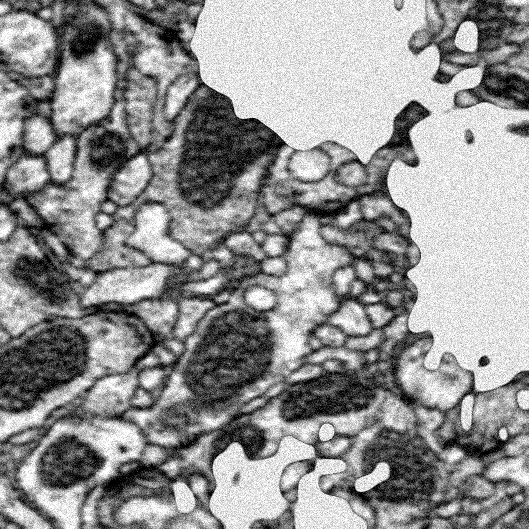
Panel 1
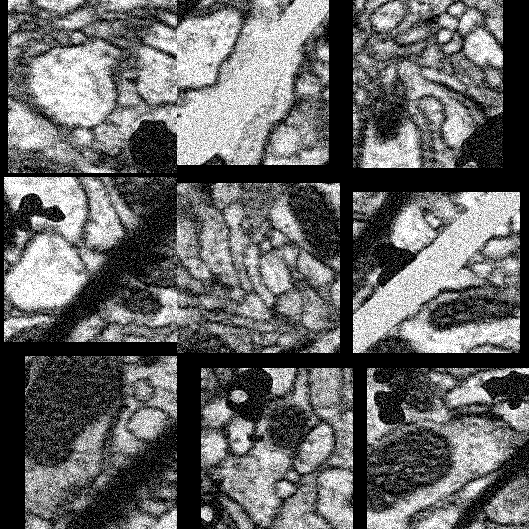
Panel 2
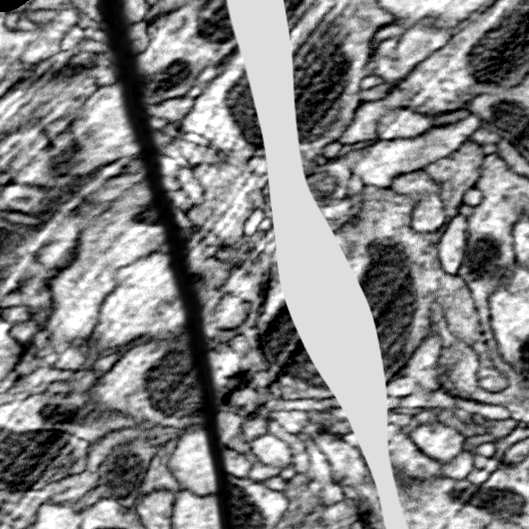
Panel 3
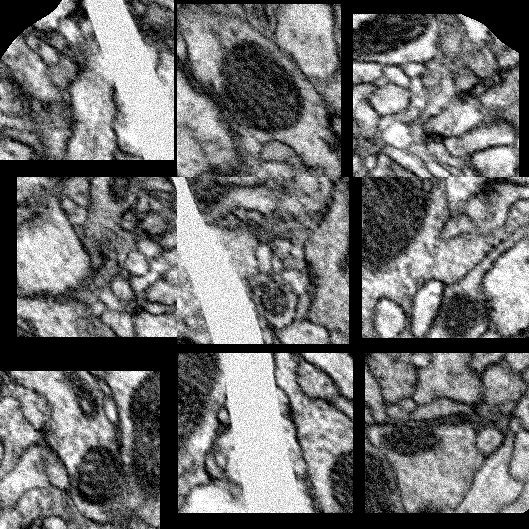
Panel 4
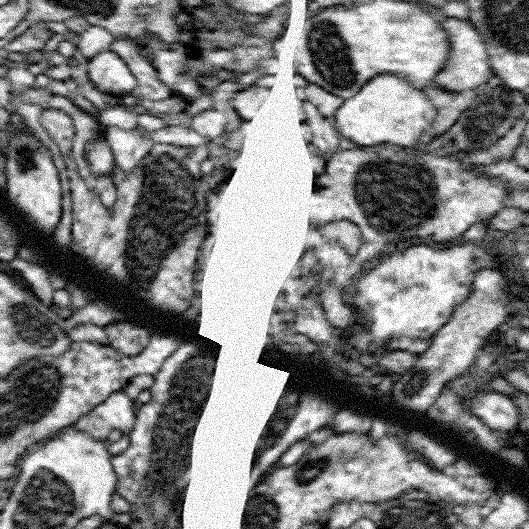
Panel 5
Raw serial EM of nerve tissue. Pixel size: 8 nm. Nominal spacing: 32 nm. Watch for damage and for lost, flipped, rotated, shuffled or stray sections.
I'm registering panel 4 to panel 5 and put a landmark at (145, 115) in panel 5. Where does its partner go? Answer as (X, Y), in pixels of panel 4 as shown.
(447, 171)

